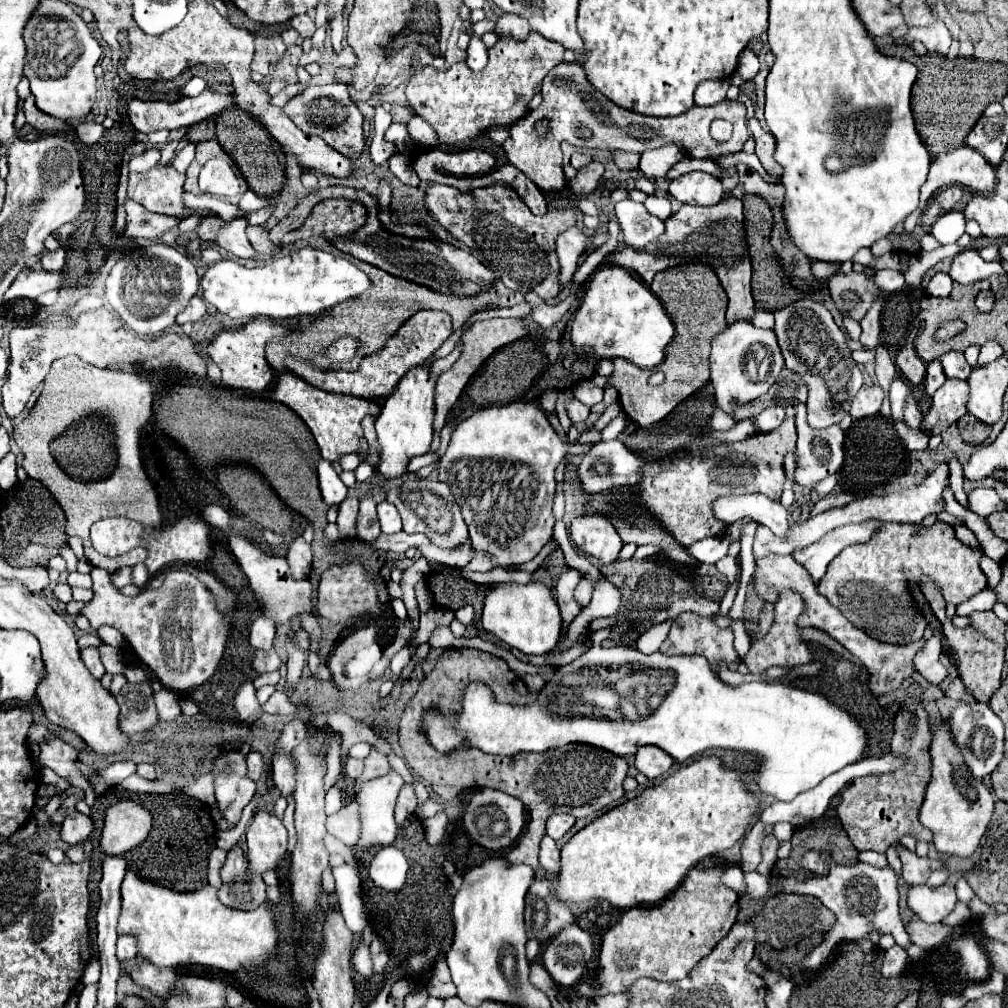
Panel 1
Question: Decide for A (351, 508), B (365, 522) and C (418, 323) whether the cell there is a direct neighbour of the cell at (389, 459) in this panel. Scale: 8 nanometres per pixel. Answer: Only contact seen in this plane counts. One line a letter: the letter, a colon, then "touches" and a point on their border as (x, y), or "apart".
A: apart
B: apart
C: touches (405, 373)

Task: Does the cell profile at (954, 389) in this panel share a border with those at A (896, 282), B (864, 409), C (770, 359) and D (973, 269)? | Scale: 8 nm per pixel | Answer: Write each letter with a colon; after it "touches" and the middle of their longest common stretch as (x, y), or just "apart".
A: apart
B: apart
C: apart
D: apart

